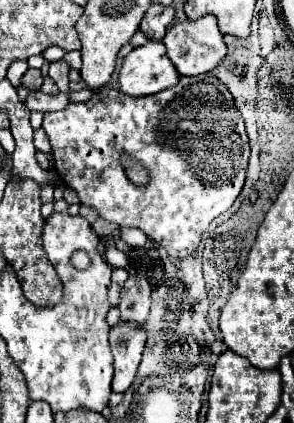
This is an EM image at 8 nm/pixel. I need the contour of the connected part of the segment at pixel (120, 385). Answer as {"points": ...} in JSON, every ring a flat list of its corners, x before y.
{"points":[[118,323,110,329,110,349,114,355,114,379,112,379,114,393,124,393,132,385,144,345,146,345,144,325,130,327,130,323]]}

